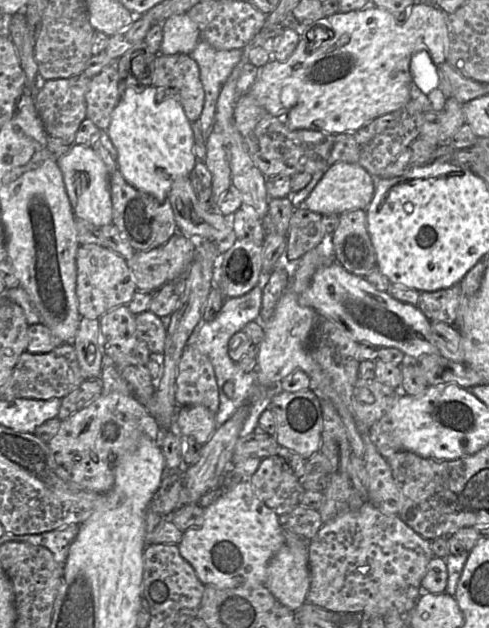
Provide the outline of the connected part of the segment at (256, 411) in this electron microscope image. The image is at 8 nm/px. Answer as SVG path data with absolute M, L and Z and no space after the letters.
M255 286L252 290L239 297L226 298L215 319L209 322L202 321L196 326L188 344L196 344L213 365L219 390L219 408L215 414L217 426L224 424L243 405L249 405L249 414L240 433L240 441L254 438L254 429L258 426L261 413L268 408L272 398L283 391L280 385L264 388L258 385L258 375L255 370L244 372L228 353L230 338L247 325L257 320L260 315L263 288Z

